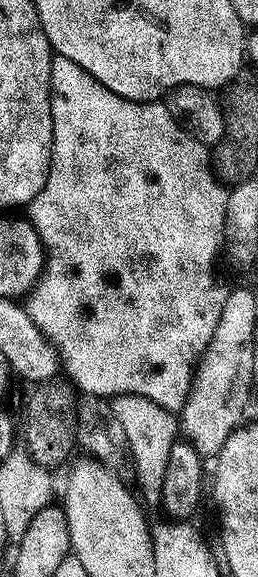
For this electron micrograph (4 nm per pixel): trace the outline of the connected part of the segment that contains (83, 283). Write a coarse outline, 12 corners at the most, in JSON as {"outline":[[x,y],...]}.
{"outline":[[52,61],[28,316],[179,412],[228,191],[163,102]]}

